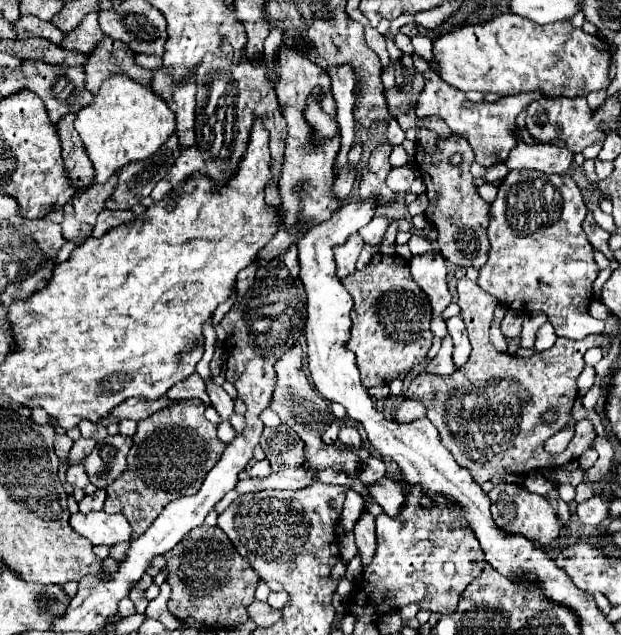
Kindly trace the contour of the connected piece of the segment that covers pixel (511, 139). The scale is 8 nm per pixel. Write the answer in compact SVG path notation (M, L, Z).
M427 70L425 72L425 88L417 98L415 112L419 118L425 118L425 116L443 118L455 134L463 136L471 144L471 148L475 152L475 162L489 168L493 164L503 162L509 156L509 152L513 150L513 146L517 146L517 136L515 136L517 116L527 104L531 104L537 98L539 98L539 94L531 92L531 94L507 96L493 104L485 104L485 102L475 104L475 102L469 102L461 90L443 82L435 70Z

